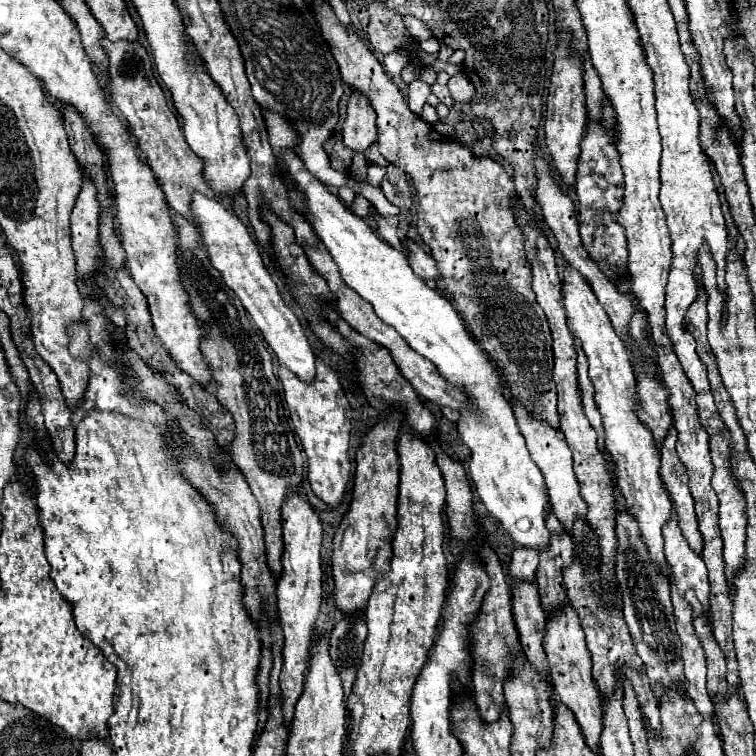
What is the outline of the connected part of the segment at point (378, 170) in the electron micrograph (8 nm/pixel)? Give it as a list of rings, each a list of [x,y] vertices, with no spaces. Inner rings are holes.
[[[369,166],[367,168],[367,182],[371,186],[379,186],[381,180],[383,180],[383,176],[385,176],[385,168],[383,166]]]

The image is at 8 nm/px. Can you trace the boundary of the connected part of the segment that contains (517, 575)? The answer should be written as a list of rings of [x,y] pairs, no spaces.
[[[515,548],[511,554],[511,564],[509,564],[509,574],[515,580],[533,580],[535,570],[537,570],[537,554],[531,548]]]

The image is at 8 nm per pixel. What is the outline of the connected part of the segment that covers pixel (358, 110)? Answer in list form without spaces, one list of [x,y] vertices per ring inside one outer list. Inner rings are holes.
[[[353,90],[347,104],[347,120],[343,124],[343,142],[355,152],[365,152],[373,142],[377,142],[375,110],[369,98]]]

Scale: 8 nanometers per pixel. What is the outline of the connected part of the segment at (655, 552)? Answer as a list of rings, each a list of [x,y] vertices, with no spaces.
[[[567,266],[563,272],[563,304],[567,312],[567,324],[583,342],[583,352],[589,360],[589,376],[595,384],[595,402],[603,416],[603,426],[607,434],[607,450],[617,462],[617,484],[627,500],[629,510],[639,522],[639,530],[643,540],[651,552],[651,560],[661,568],[665,576],[669,576],[667,560],[663,556],[663,536],[661,528],[671,518],[671,500],[665,494],[665,486],[659,476],[659,452],[655,452],[655,444],[651,444],[651,432],[637,420],[635,414],[635,376],[629,362],[629,352],[623,340],[615,334],[611,320],[603,306],[599,304],[593,288],[575,268]]]

